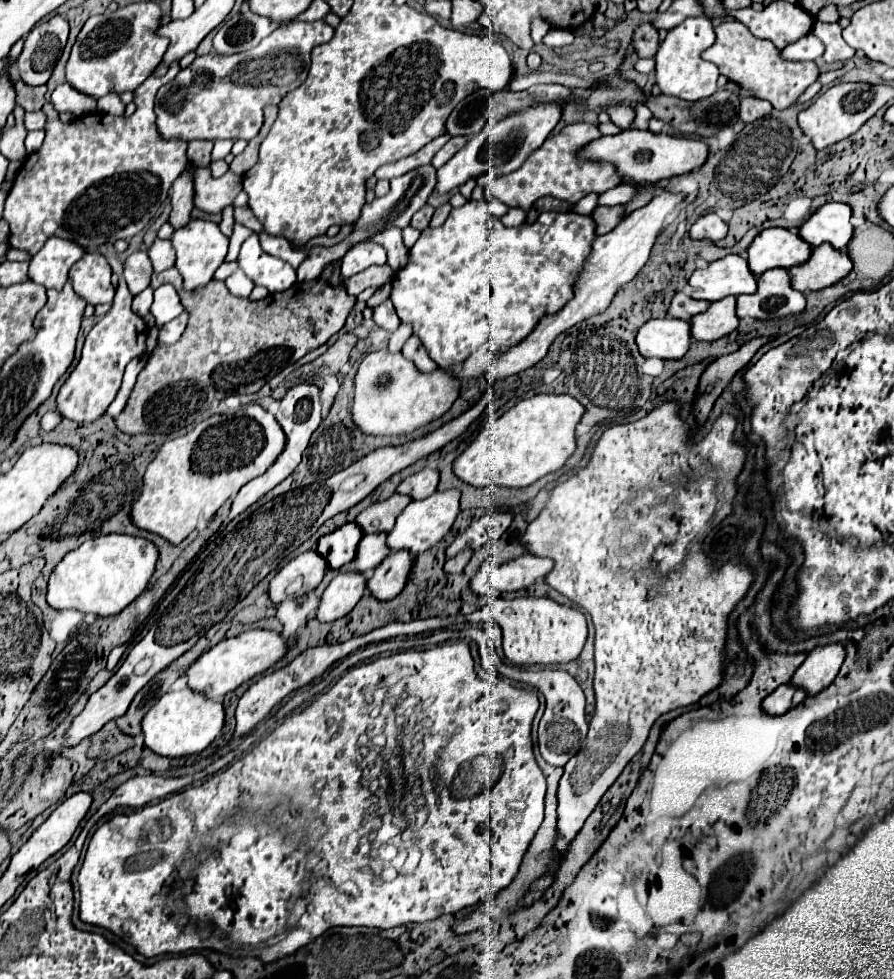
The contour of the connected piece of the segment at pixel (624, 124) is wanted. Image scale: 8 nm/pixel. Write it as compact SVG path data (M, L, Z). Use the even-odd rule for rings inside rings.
M609 105L607 107L607 113L609 113L611 121L617 123L622 130L630 129L631 123L635 119L635 115L631 113L631 109L629 107L623 107L623 105Z

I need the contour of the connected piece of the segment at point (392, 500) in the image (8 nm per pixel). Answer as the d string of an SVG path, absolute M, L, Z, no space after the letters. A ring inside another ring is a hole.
M399 493L391 495L385 501L377 501L369 505L365 511L361 511L355 519L355 523L361 527L363 533L389 533L391 525L395 525L397 515L411 503L409 497L403 497Z

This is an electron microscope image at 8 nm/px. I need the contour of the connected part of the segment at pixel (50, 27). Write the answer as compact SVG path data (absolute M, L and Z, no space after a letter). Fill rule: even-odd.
M57 15L45 23L35 25L25 39L23 53L17 59L17 67L23 83L45 85L59 61L69 35L69 23L65 17Z

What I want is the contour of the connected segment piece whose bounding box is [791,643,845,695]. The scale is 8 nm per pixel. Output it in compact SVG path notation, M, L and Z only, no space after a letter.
M843 643L819 645L813 651L809 651L807 659L795 671L791 681L795 681L795 685L799 685L797 681L803 681L803 685L807 685L807 693L815 695L837 677L843 659L845 659Z

